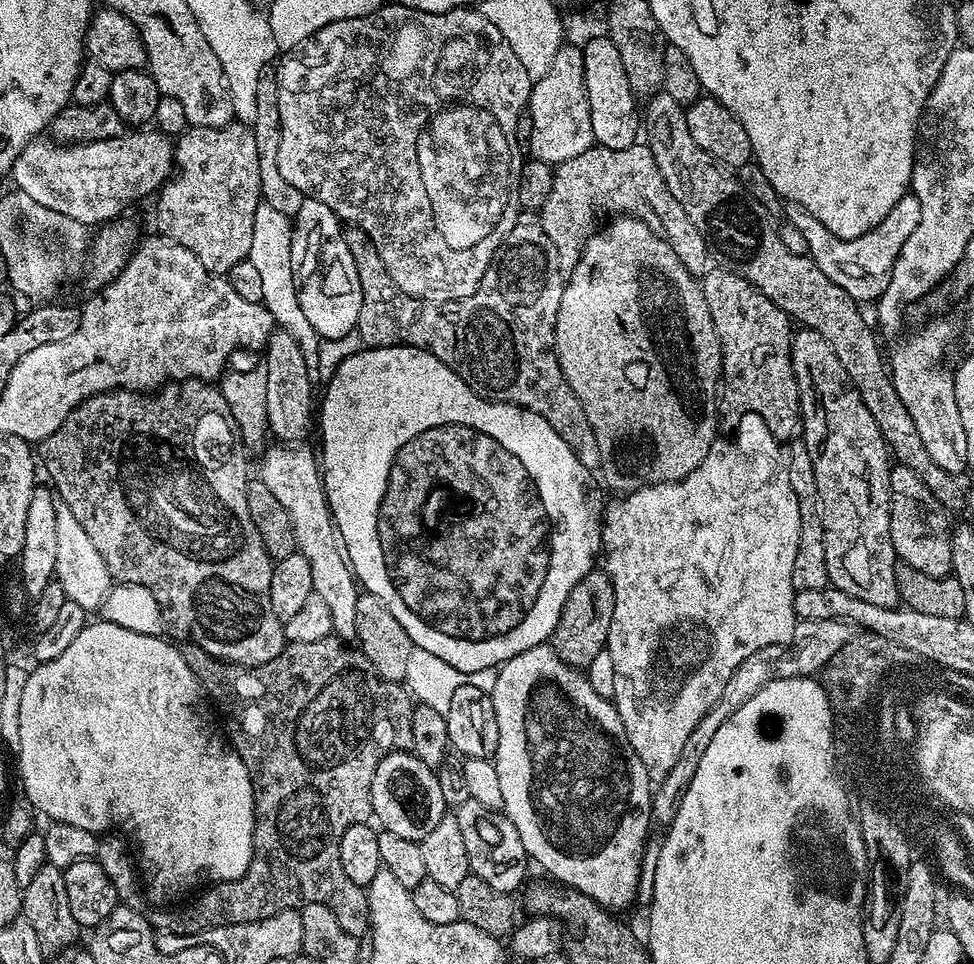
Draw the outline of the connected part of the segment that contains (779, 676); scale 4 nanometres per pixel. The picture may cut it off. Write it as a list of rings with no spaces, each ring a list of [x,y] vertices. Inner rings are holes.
[[[801,620],[798,628],[799,631],[792,637],[791,644],[766,646],[750,654],[750,658],[746,658],[746,662],[742,662],[742,666],[738,666],[734,674],[730,674],[730,682],[726,682],[718,702],[714,702],[714,706],[710,706],[702,722],[698,722],[694,730],[690,730],[690,738],[686,738],[685,744],[682,745],[682,754],[678,754],[678,762],[674,762],[676,768],[684,768],[684,772],[680,772],[684,780],[688,780],[688,776],[694,778],[698,762],[702,762],[702,754],[706,754],[710,741],[714,739],[714,733],[722,727],[722,722],[726,722],[726,718],[730,718],[730,714],[742,710],[742,706],[746,706],[746,702],[750,702],[750,698],[754,698],[754,694],[761,692],[771,680],[785,680],[791,676],[811,677],[813,674],[823,673],[825,664],[828,664],[830,658],[834,658],[834,654],[838,654],[838,650],[842,650],[842,646],[846,646],[846,642],[850,642],[854,635],[853,625],[847,624],[844,620]]]

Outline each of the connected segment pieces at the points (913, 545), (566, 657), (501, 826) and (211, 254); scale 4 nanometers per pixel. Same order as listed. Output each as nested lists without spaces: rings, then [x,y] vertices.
[[[897,463],[888,474],[888,493],[890,494],[890,542],[896,551],[896,559],[900,564],[914,566],[914,570],[922,570],[922,574],[930,574],[934,578],[949,575],[952,570],[952,530],[948,524],[950,513],[939,504],[937,498],[914,470]]]
[[[607,571],[587,572],[578,582],[578,586],[570,590],[566,606],[562,606],[558,626],[550,637],[550,647],[556,651],[560,660],[571,668],[586,670],[590,662],[594,662],[594,657],[605,651],[610,634],[610,618],[614,618],[614,586]]]
[[[474,799],[462,802],[454,815],[458,818],[458,826],[466,842],[466,854],[470,854],[471,875],[482,878],[482,882],[494,886],[494,890],[515,893],[515,888],[523,882],[528,872],[530,857],[522,846],[522,838],[518,838],[514,822],[510,822],[503,811],[492,811]]]
[[[239,122],[221,128],[189,127],[175,141],[174,171],[160,185],[155,200],[155,231],[167,240],[178,242],[178,246],[186,246],[212,275],[224,276],[232,266],[248,258],[250,242],[254,242],[254,210],[262,203],[258,142],[254,142],[253,129]]]

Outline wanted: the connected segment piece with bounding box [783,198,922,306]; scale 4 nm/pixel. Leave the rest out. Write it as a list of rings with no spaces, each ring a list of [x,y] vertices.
[[[905,198],[894,202],[894,210],[890,210],[890,214],[886,214],[886,218],[878,222],[878,226],[858,238],[847,240],[830,234],[830,230],[826,230],[826,226],[822,226],[822,222],[818,222],[818,218],[814,218],[814,214],[810,214],[802,206],[785,203],[783,208],[788,215],[787,223],[792,224],[806,238],[808,255],[818,268],[864,306],[879,301],[890,282],[894,262],[898,262],[898,254],[902,254],[902,246],[906,246],[906,238],[914,234],[918,218],[922,218],[922,208],[915,198]]]

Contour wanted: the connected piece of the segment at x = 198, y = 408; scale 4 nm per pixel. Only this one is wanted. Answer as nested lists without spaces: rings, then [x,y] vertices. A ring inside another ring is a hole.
[[[173,380],[155,389],[151,394],[145,394],[140,390],[99,392],[97,396],[89,396],[87,400],[83,400],[68,415],[66,422],[62,422],[58,430],[54,430],[54,434],[50,434],[38,444],[38,456],[42,461],[43,471],[44,468],[48,471],[48,476],[52,479],[51,487],[59,503],[70,506],[70,514],[78,518],[78,526],[82,526],[82,530],[90,534],[90,542],[94,542],[98,554],[102,554],[102,562],[106,562],[113,581],[137,584],[150,590],[157,599],[167,635],[173,641],[197,644],[214,658],[255,670],[278,658],[286,641],[283,623],[270,606],[270,578],[274,561],[262,546],[262,538],[258,538],[258,530],[254,530],[254,522],[250,522],[250,509],[246,507],[250,473],[244,452],[246,453],[246,448],[240,439],[234,414],[230,414],[226,398],[215,383],[207,380]]]

